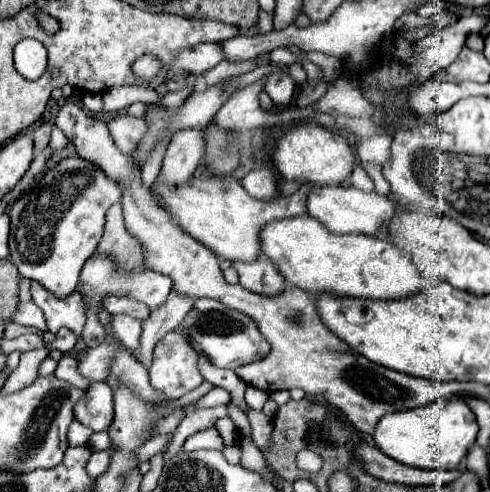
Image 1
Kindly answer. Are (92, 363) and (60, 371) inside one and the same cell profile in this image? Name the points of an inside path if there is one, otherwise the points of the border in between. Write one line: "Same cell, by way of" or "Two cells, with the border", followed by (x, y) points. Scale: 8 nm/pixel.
Two cells, with the border (78, 363), (77, 368), (79, 374), (83, 376), (83, 378), (89, 380), (90, 383)

